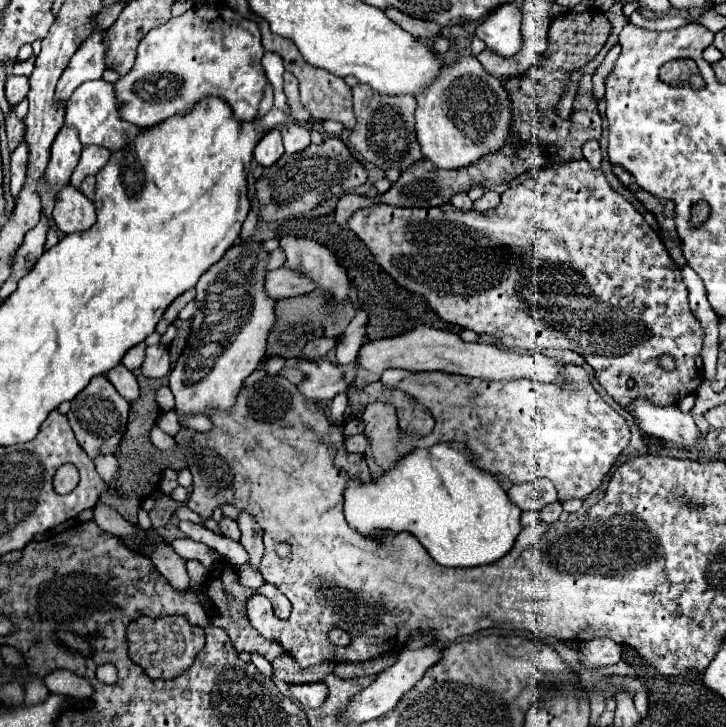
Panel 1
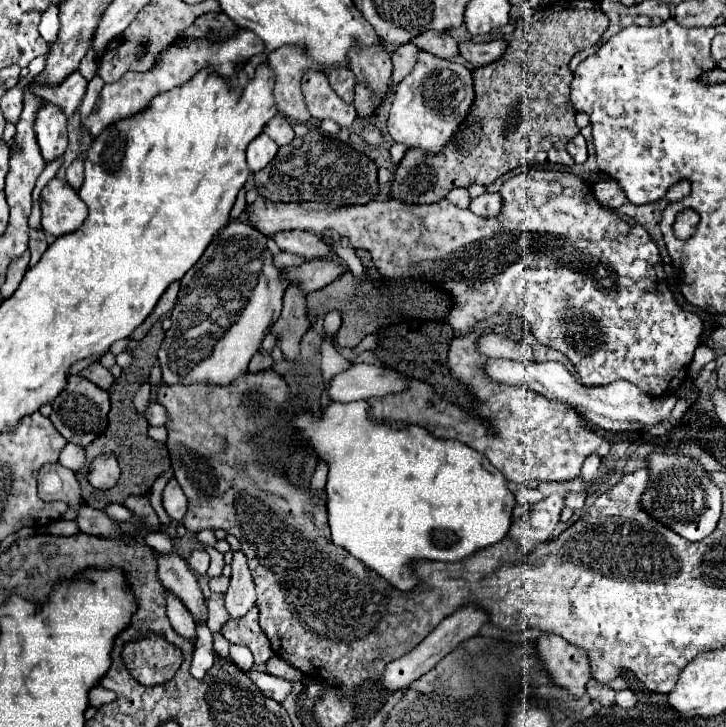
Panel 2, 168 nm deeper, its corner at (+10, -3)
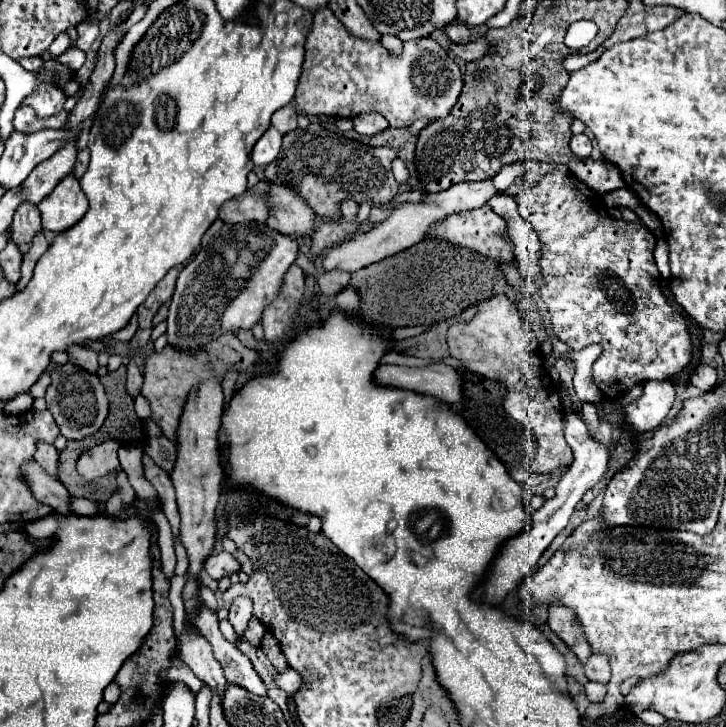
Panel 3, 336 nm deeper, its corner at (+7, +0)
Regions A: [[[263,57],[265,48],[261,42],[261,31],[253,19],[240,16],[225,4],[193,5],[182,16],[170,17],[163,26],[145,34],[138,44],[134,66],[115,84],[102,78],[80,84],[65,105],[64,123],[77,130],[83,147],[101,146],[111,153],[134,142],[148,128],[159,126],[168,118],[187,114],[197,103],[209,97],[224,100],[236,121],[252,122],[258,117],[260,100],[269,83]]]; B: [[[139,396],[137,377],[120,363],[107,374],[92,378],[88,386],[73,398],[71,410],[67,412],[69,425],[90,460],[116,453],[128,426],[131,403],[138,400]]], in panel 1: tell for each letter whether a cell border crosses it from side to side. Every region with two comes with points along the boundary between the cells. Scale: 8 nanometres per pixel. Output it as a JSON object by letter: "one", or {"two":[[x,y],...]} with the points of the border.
{"A":{"two":[[115,84],[116,105],[119,114],[125,120],[133,124],[142,125],[146,129]]},"B":{"two":[[105,374],[113,387],[131,402]]}}

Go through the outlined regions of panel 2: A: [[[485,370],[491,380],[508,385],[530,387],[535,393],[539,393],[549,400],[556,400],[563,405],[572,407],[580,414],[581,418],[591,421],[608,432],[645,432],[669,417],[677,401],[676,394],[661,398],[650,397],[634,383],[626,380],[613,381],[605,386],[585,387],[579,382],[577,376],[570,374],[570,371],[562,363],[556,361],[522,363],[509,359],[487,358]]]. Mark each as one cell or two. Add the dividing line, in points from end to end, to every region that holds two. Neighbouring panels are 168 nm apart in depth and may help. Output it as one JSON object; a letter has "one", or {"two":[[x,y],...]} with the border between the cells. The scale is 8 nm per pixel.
{"A":"one"}

